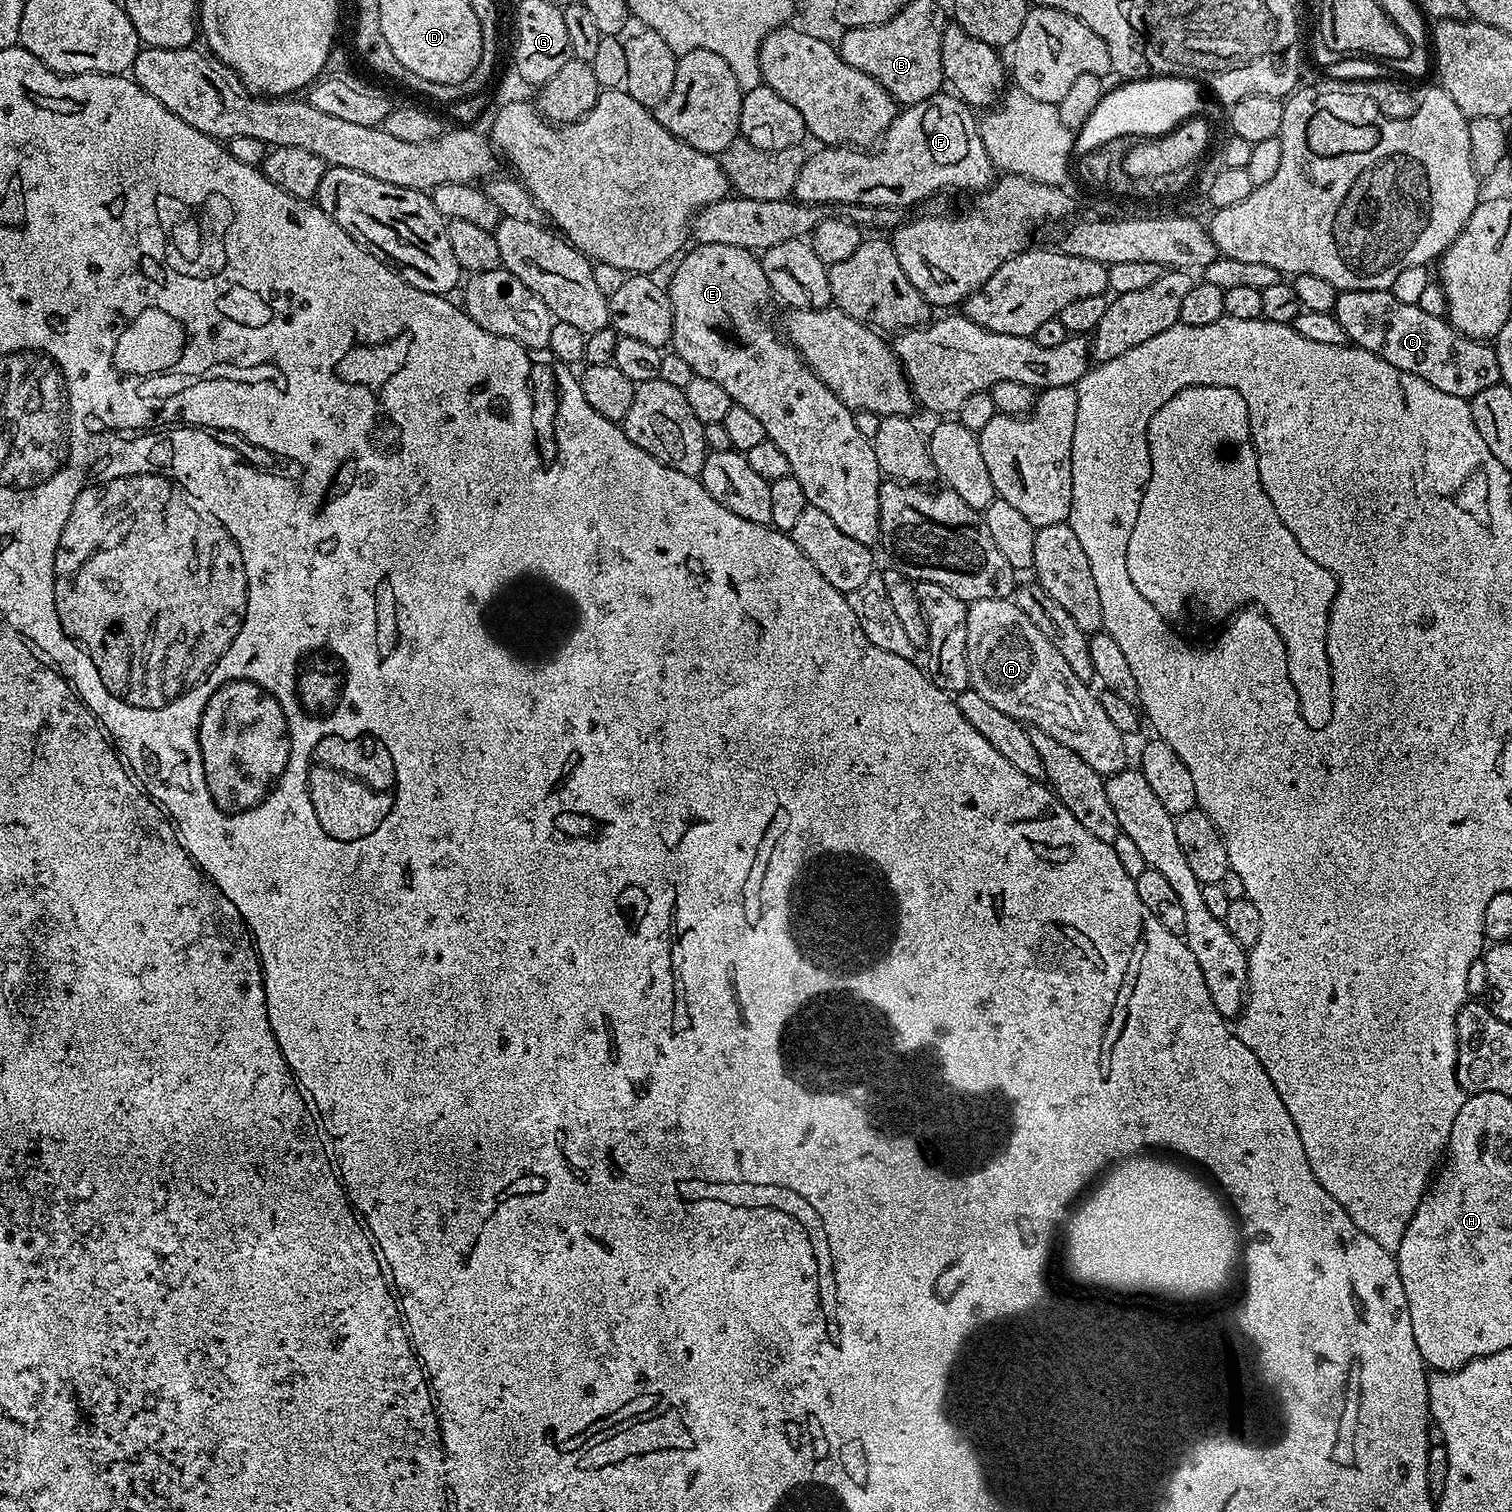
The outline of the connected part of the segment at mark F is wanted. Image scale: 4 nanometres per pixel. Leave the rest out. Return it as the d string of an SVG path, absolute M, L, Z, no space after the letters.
M948 90L935 92L922 102L901 107L875 150L861 150L856 146L824 146L819 150L821 152L816 152L813 156L811 153L805 159L802 174L798 174L794 196L801 204L865 204L907 210L911 204L916 204L943 188L961 188L964 192L979 194L992 187L998 172L980 137L977 113Z

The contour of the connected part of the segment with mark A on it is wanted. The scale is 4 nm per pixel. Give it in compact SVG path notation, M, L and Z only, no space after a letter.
M986 598L973 600L968 604L966 662L969 689L976 691L983 701L990 702L990 706L1002 710L1002 714L1010 714L1010 718L1025 726L1050 734L1050 738L1062 742L1062 746L1070 746L1070 750L1074 750L1074 754L1078 754L1078 758L1082 758L1086 766L1105 778L1124 771L1129 763L1128 756L1124 753L1125 733L1120 732L1114 722L1110 722L1106 710L1102 710L1099 695L1095 691L1092 693L1092 688L1079 680L1070 670L1069 663L1058 654L1057 647L1011 599Z

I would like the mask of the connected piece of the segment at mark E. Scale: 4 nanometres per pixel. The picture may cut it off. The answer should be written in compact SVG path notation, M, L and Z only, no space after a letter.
M696 244L689 247L675 264L676 273L666 284L674 310L671 351L690 365L692 375L718 382L718 386L730 394L733 404L742 406L742 410L750 410L750 414L762 422L767 440L774 442L774 446L786 454L791 475L798 478L798 486L802 486L802 494L806 494L811 507L823 510L838 525L838 530L842 530L842 534L857 542L875 545L880 538L878 494L882 473L874 458L872 441L862 438L858 426L854 426L853 409L844 405L838 394L834 394L826 382L809 370L800 353L777 329L776 333L768 328L764 307L770 301L772 288L766 282L760 256L738 246Z

